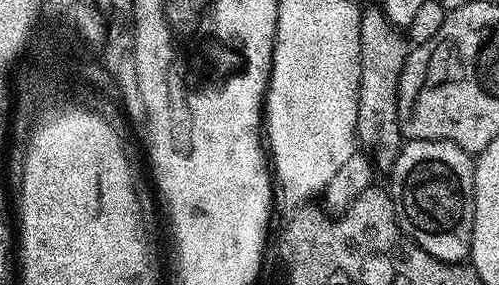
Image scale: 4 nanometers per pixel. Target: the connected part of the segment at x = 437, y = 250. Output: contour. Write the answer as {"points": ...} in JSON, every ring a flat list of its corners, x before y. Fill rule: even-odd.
{"points":[[436,139,407,140,398,152,394,166,388,170,388,192,394,203,398,226,428,255,441,261,462,263,470,256,472,231,474,230,474,162,475,158,456,143]]}

